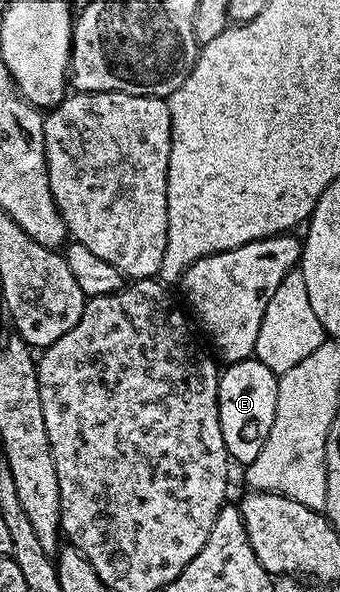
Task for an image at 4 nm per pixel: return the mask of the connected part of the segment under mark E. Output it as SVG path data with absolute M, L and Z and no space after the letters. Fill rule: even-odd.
M278 235L264 237L263 240L253 240L243 247L229 249L227 252L213 253L201 257L185 269L179 282L186 299L193 305L193 309L201 323L202 329L209 337L210 346L218 360L234 363L220 370L219 373L219 427L223 427L223 443L227 447L230 458L237 461L241 467L248 467L263 451L263 443L267 443L267 435L271 435L271 423L275 423L275 407L277 406L278 374L273 373L263 363L256 359L249 359L254 351L255 340L258 339L259 326L266 313L267 303L271 295L279 287L279 283L292 272L301 259L302 242L293 235Z

